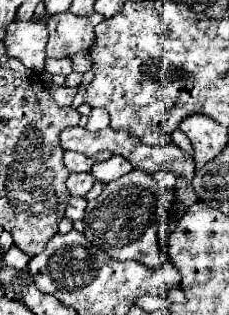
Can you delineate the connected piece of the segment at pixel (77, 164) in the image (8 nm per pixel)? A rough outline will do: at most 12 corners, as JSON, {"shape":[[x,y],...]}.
{"shape":[[65,153],[63,163],[69,171],[91,171],[93,161],[81,153]]}

